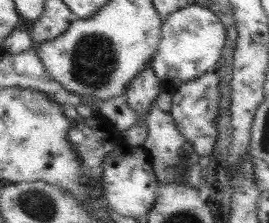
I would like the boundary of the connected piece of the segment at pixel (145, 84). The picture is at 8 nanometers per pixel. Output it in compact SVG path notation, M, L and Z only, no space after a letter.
M149 60L145 69L137 74L137 77L130 83L130 87L126 89L125 96L128 106L133 108L138 116L143 116L156 102L157 96L163 89L152 68L151 60Z

